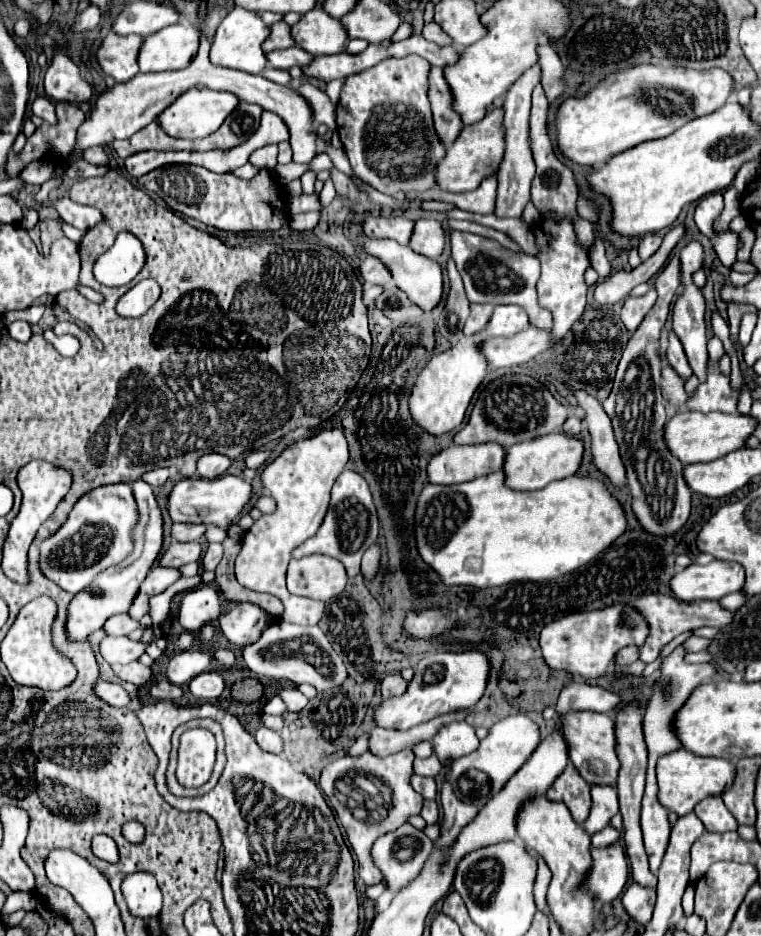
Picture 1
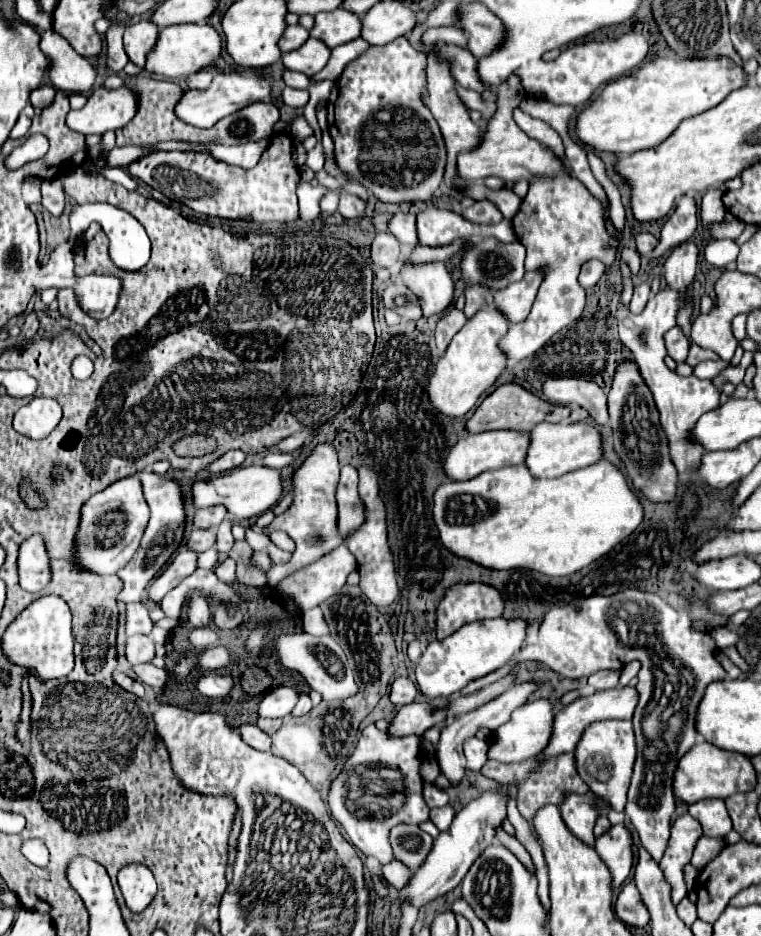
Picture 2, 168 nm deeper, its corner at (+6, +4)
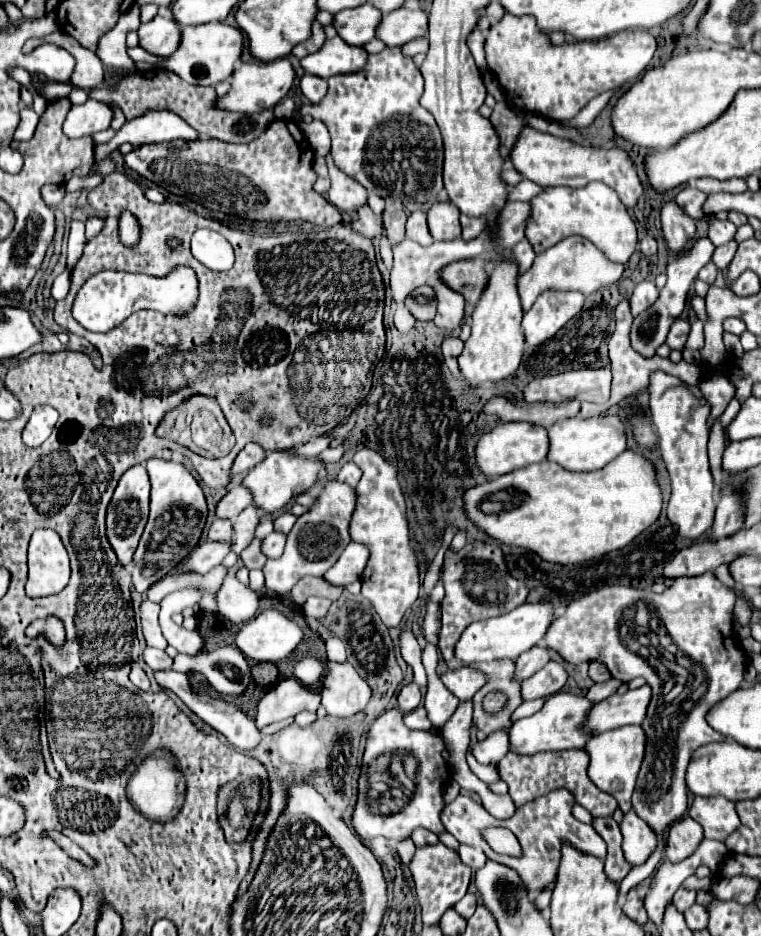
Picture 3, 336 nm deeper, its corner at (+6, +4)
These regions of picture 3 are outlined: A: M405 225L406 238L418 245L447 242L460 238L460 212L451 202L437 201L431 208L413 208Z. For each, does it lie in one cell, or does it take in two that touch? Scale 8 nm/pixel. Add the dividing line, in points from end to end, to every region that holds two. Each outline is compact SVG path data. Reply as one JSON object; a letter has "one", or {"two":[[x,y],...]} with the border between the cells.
{"A":{"two":[[425,209],[426,225],[430,237],[434,241]]}}

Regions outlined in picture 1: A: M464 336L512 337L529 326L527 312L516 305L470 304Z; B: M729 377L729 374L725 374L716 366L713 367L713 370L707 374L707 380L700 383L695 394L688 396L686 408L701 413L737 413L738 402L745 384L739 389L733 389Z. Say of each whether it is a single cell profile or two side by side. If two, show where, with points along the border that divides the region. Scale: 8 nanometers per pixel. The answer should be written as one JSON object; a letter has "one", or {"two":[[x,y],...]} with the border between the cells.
{"A":{"two":[[494,306],[484,328],[484,334]]},"B":"one"}

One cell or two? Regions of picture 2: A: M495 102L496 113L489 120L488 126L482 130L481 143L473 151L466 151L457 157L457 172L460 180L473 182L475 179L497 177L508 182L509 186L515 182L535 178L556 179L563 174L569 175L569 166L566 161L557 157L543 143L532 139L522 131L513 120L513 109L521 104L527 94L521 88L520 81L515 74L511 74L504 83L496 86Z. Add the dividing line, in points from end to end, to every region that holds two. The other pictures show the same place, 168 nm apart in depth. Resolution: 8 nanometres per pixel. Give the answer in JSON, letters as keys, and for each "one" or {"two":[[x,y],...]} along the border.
{"A":"one"}

